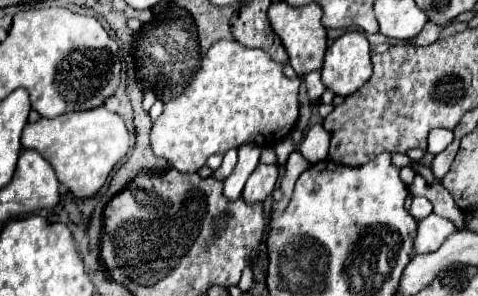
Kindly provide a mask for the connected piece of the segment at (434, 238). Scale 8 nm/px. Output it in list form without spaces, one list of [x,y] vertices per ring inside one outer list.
[[[430,214],[422,222],[418,222],[418,234],[416,234],[414,250],[420,254],[422,252],[434,252],[454,232],[456,232],[456,226],[450,220],[436,216],[436,214]]]

